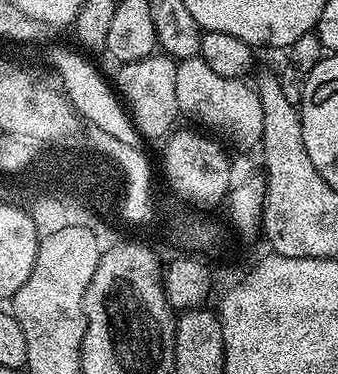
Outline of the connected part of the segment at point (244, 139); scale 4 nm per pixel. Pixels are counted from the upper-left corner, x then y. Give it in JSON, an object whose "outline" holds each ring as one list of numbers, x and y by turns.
{"outline":[[200,57,184,59,176,69,176,101,179,112,185,118,187,115,188,118,195,119,199,128,223,140,231,139,238,147,257,148,261,144,264,109,260,109,258,92,246,79,220,77,220,73,215,73]]}

